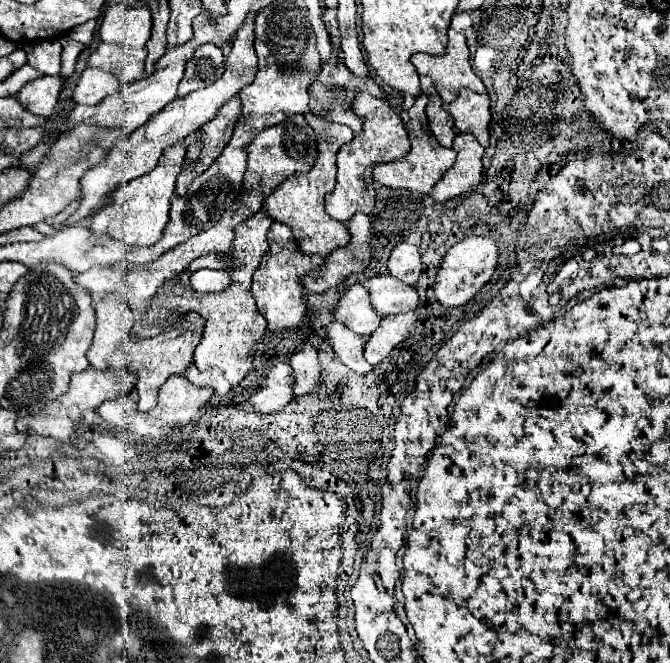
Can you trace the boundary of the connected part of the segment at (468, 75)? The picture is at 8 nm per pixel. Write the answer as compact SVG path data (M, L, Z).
M448 28L448 50L444 56L414 54L412 62L420 76L430 76L440 98L450 104L462 88L486 94L486 86L470 66L470 52L464 34Z

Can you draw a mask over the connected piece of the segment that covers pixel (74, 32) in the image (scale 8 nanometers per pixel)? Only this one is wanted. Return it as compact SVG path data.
M89 20L70 30L70 32L68 32L68 36L73 40L78 40L78 42L82 42L82 44L88 46L93 41L94 28L96 28L96 25L96 20Z

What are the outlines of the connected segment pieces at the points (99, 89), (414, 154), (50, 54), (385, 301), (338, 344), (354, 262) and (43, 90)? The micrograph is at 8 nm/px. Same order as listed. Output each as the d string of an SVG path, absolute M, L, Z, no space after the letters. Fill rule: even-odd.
M86 68L74 88L74 102L94 106L104 96L110 96L118 92L120 82L112 72L100 70L100 68Z
M420 94L412 106L410 112L410 124L406 126L410 142L412 142L412 150L408 156L404 156L402 160L394 160L390 164L382 164L374 168L374 180L388 186L388 188L402 188L402 190L412 190L412 192L420 192L420 194L432 194L434 186L444 178L444 174L454 166L456 162L456 152L450 148L442 148L434 134L428 128L428 118L426 118L426 102L428 98L424 94Z
M38 40L26 44L28 64L42 74L60 74L60 42L58 40Z
M390 274L374 276L368 282L364 282L372 296L374 308L384 314L402 314L410 310L420 308L420 294L414 286L408 286L400 280L396 280Z
M330 322L328 340L330 340L334 352L338 352L338 358L356 374L368 374L374 368L372 364L366 364L366 360L364 360L366 340L362 336L358 336L356 332L352 332L350 328L346 328L346 324Z
M358 212L350 224L348 230L352 234L352 240L346 248L338 248L326 258L324 266L310 272L306 280L306 290L322 294L330 288L342 286L342 282L354 274L354 272L364 272L372 260L372 224L370 218L362 212Z
M42 76L38 80L28 82L18 94L14 94L14 98L18 98L26 108L30 108L30 112L42 118L50 118L50 114L56 108L62 86L62 76Z

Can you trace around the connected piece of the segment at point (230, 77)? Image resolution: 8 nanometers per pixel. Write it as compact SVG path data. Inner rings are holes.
M248 12L242 28L236 34L232 52L230 52L230 56L226 60L224 74L214 84L210 84L210 88L202 88L198 92L192 92L190 96L176 98L166 108L162 108L158 114L152 114L150 120L144 126L140 126L138 130L134 130L130 136L126 136L110 152L110 156L106 156L106 160L102 160L102 164L98 164L98 168L90 168L90 172L86 172L86 176L82 178L80 206L68 218L66 226L74 224L80 218L88 218L90 214L94 214L94 210L98 210L102 206L102 200L106 200L106 196L110 192L114 192L114 188L120 188L122 184L126 184L126 182L130 182L130 180L134 180L138 176L144 176L150 170L154 170L166 148L172 148L172 146L176 146L180 142L186 142L190 138L194 138L202 130L202 126L206 122L210 122L226 102L230 102L244 86L248 86L254 80L254 74L256 74L254 18L256 18L256 12Z

